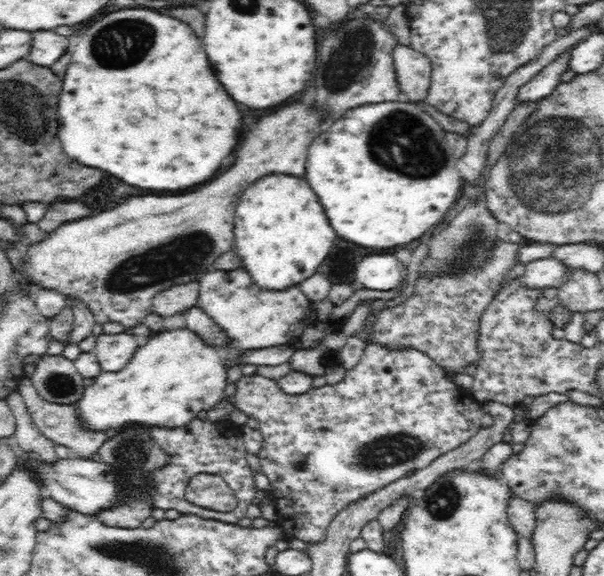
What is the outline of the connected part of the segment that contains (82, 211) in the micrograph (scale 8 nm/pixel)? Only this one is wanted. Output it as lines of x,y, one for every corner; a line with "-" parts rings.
57,201
54,204
48,204
48,208
37,225
44,234
50,235
57,231
63,223
84,219
88,215
92,215
90,209
81,202

